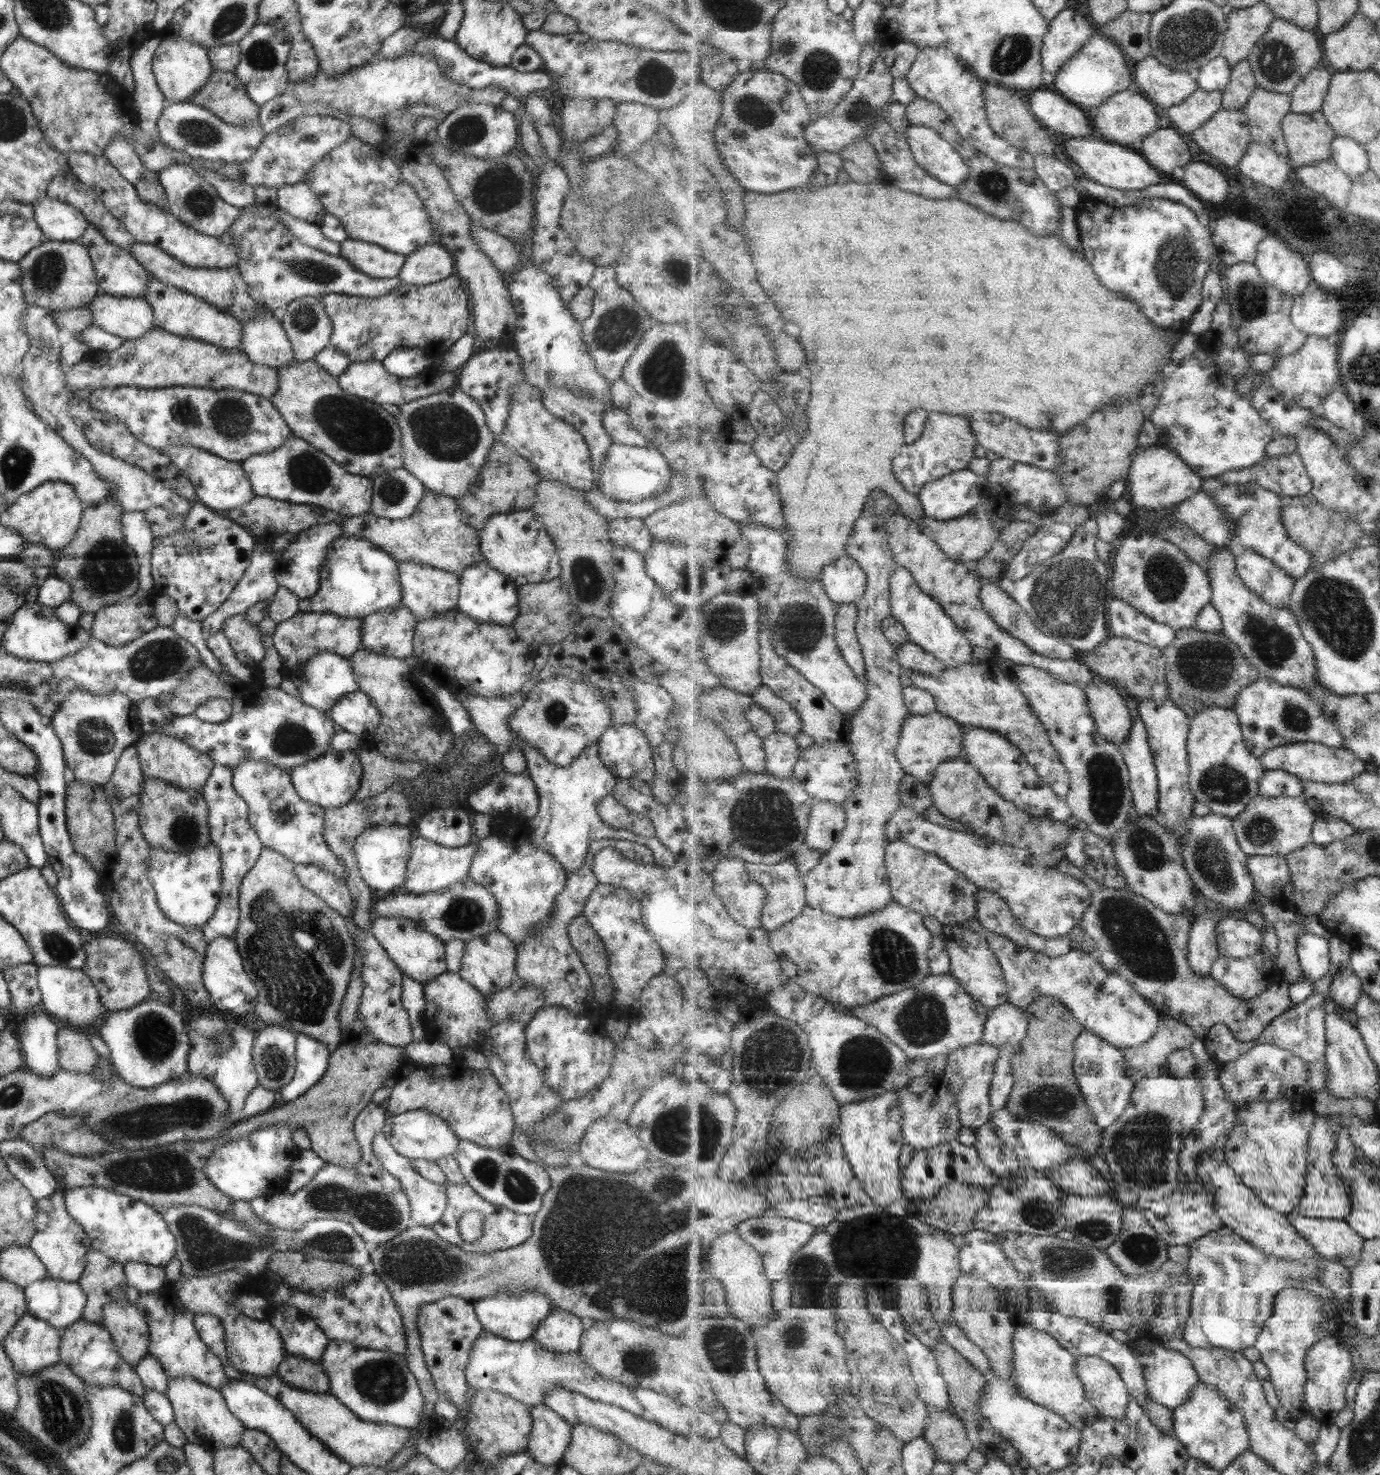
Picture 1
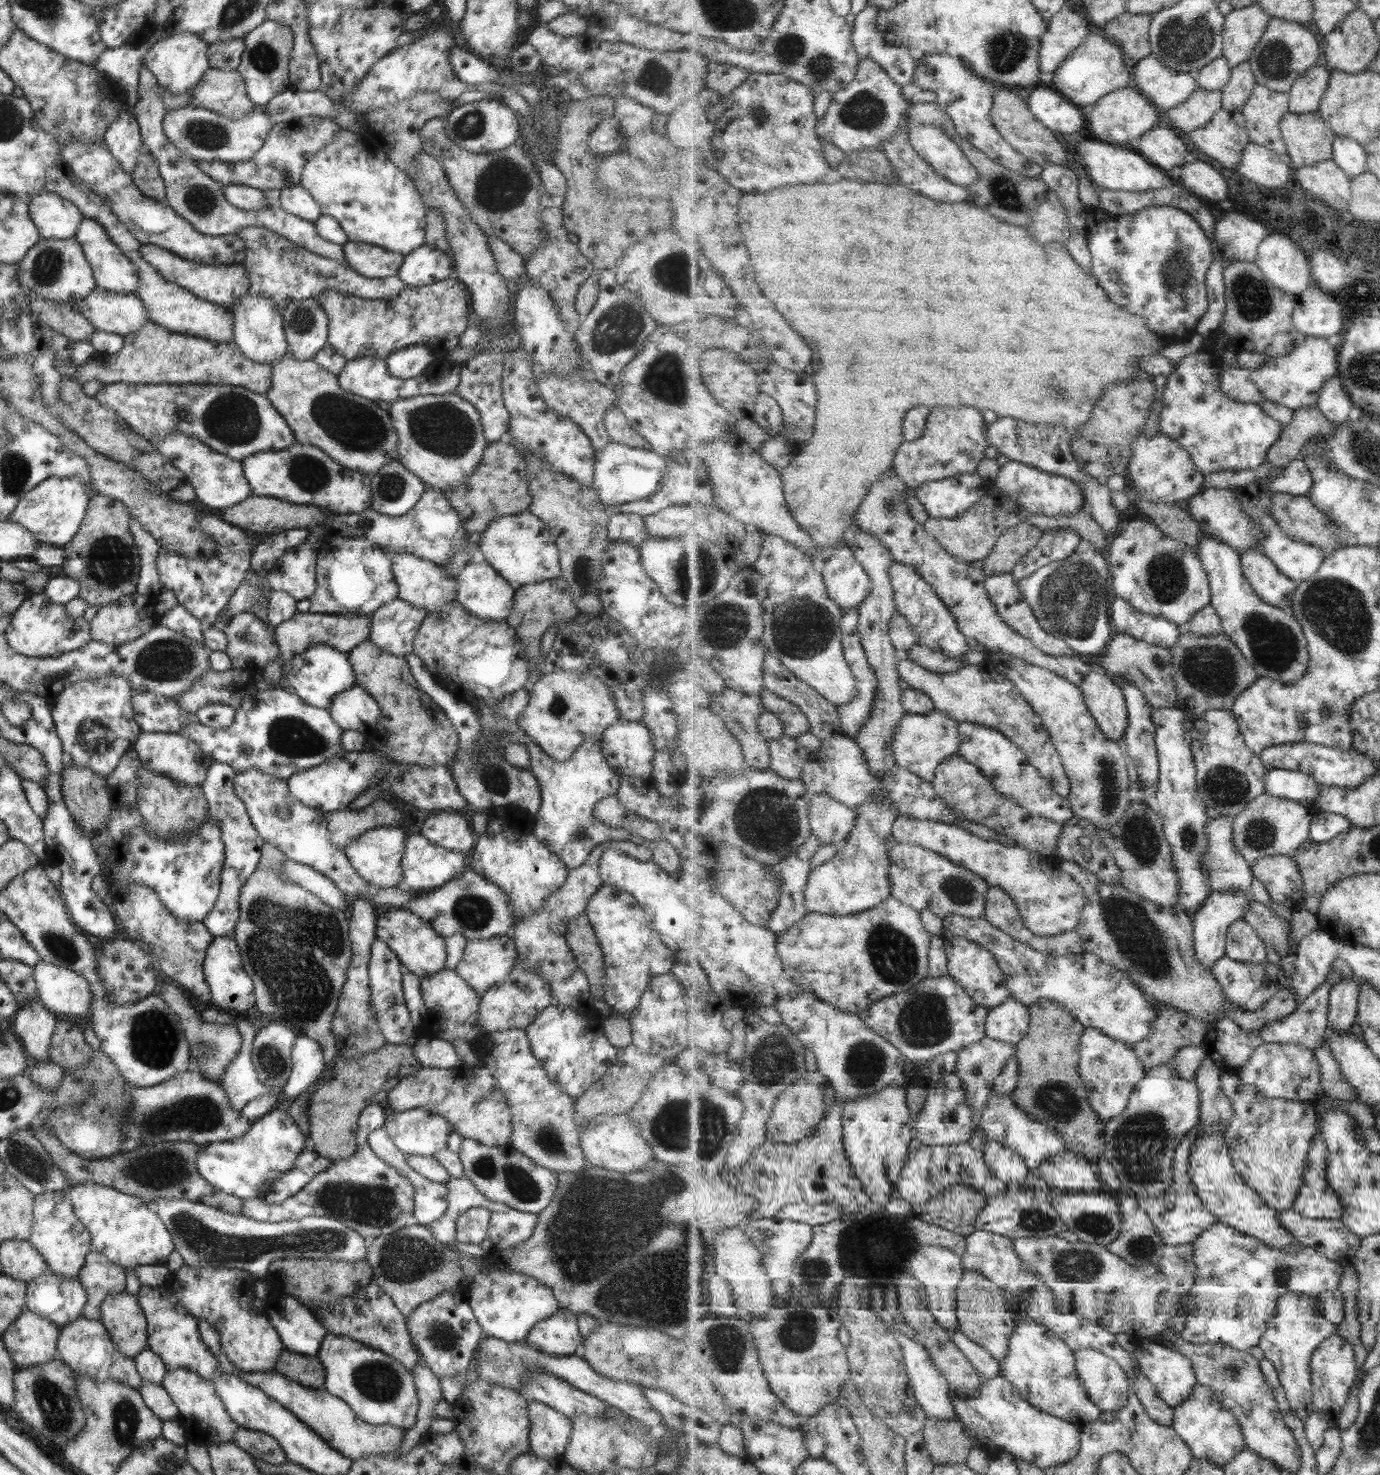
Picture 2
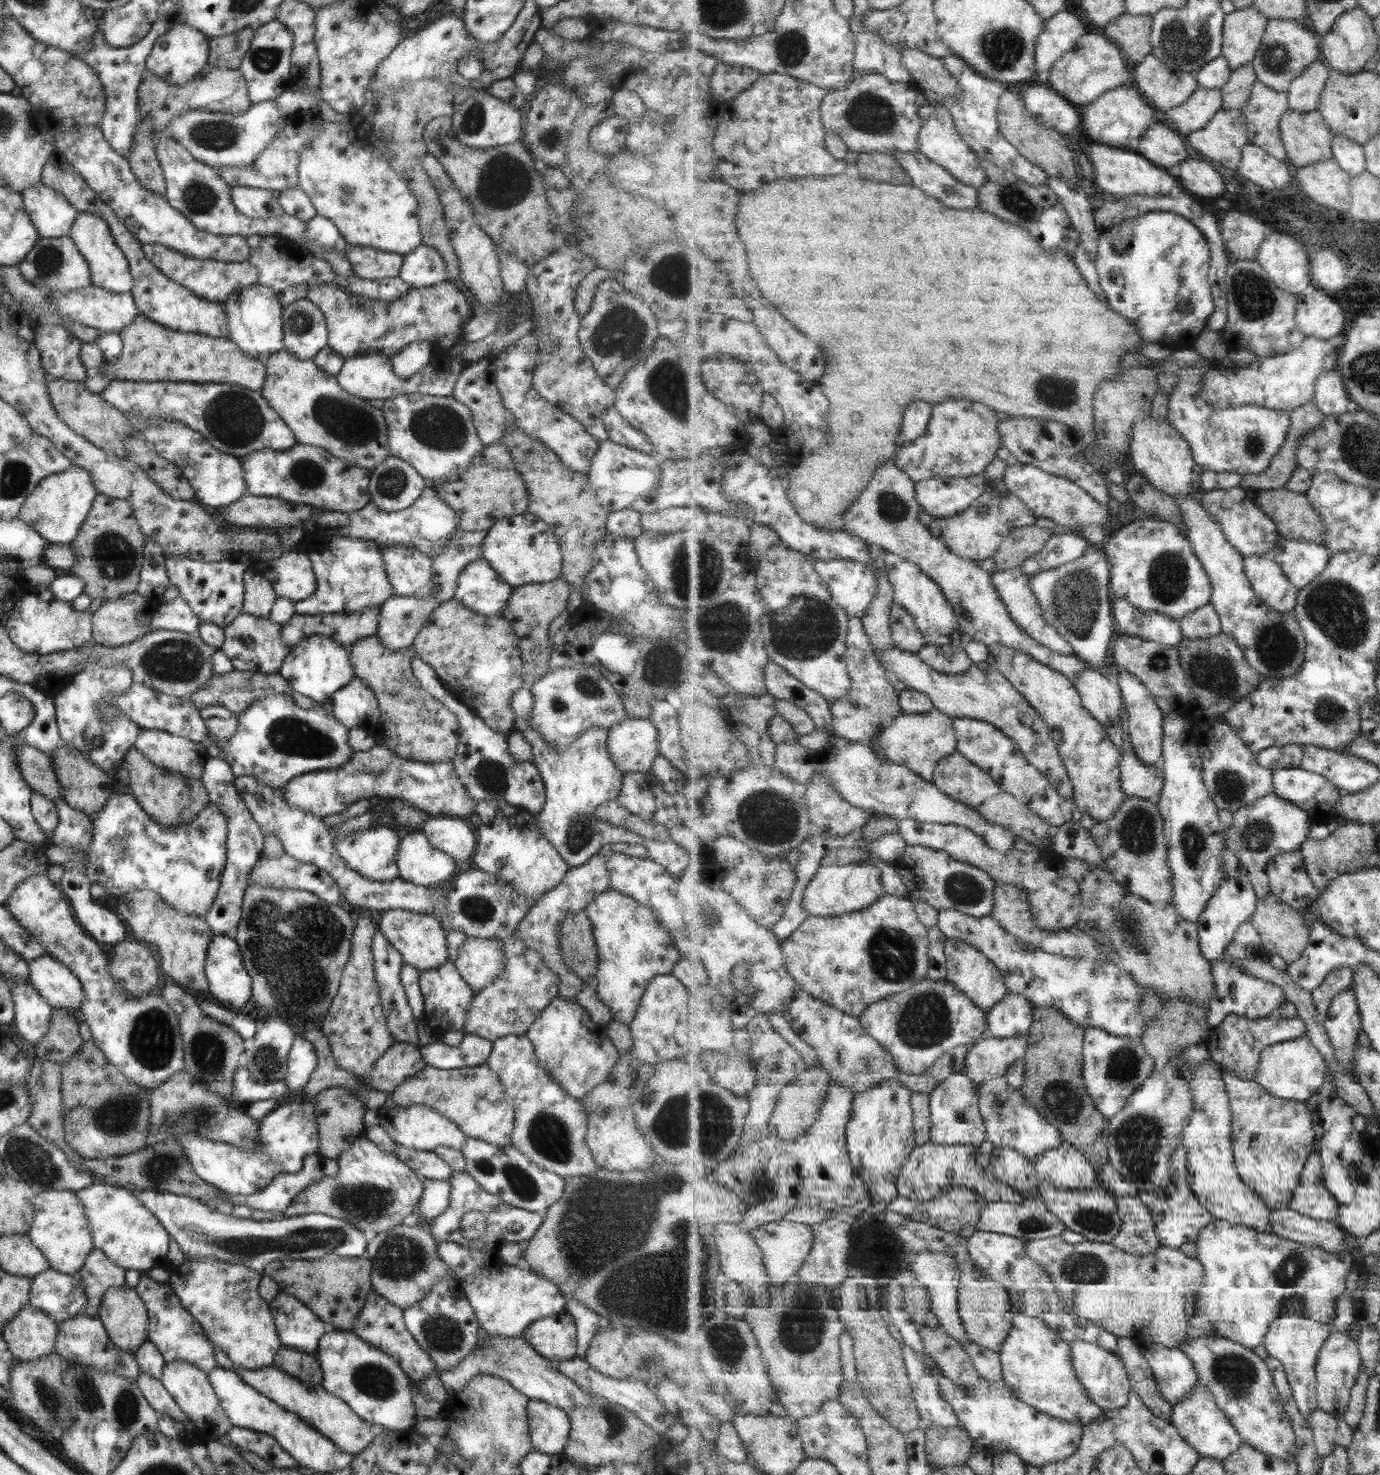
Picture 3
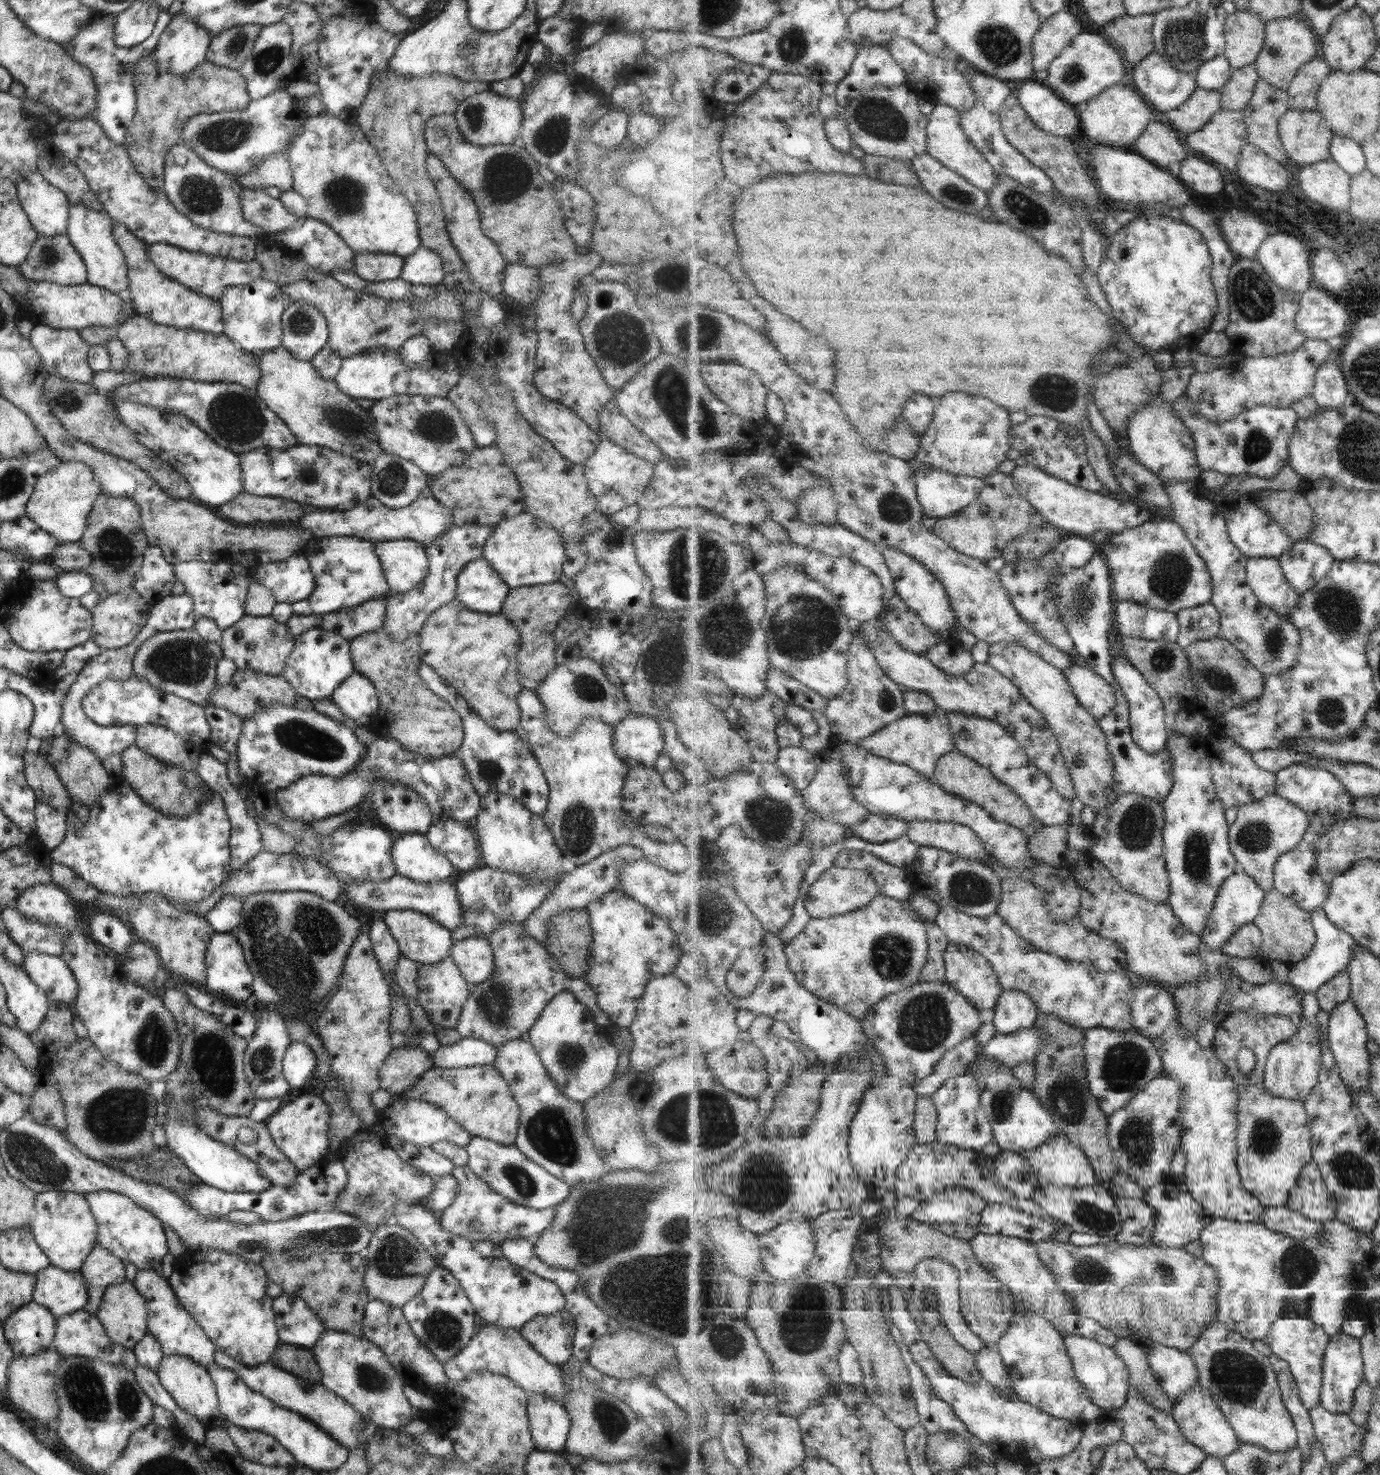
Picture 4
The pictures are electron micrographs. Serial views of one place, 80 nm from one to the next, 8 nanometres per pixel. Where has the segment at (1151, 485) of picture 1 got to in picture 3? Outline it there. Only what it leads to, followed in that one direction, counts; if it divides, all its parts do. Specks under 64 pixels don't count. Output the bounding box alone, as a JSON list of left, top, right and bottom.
[1131,416,1205,498]

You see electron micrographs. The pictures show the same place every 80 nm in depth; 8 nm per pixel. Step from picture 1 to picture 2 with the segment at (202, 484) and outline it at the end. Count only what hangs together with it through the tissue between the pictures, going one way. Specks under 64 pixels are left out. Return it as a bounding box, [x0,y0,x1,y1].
[153,432,252,510]

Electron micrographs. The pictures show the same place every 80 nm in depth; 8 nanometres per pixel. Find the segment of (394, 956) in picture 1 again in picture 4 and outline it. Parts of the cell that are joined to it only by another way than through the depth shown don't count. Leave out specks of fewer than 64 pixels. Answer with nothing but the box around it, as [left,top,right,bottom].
[382,910,452,964]

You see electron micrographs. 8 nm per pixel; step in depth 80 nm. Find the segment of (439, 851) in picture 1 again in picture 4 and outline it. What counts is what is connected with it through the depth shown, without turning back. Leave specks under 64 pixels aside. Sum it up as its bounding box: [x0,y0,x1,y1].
[391,833,455,883]

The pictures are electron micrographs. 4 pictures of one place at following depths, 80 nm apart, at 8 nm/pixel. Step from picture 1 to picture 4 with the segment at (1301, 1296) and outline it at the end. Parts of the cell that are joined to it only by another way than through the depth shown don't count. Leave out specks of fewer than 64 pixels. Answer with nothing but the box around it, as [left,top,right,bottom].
[1264,1316,1330,1410]

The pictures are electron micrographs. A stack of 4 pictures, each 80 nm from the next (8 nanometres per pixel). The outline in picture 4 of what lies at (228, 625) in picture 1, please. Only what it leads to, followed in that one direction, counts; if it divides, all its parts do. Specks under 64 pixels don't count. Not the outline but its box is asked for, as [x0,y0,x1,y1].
[218,614,294,676]

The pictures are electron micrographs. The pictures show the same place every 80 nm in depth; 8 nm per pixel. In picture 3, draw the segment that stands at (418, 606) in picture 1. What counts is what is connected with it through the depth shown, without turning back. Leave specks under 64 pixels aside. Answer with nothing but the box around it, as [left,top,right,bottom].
[380,544,433,598]

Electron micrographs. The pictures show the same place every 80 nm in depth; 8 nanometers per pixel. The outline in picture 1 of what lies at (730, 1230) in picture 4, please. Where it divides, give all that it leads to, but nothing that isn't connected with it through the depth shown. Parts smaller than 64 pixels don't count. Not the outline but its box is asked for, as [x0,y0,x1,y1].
[711,1232,773,1328]

